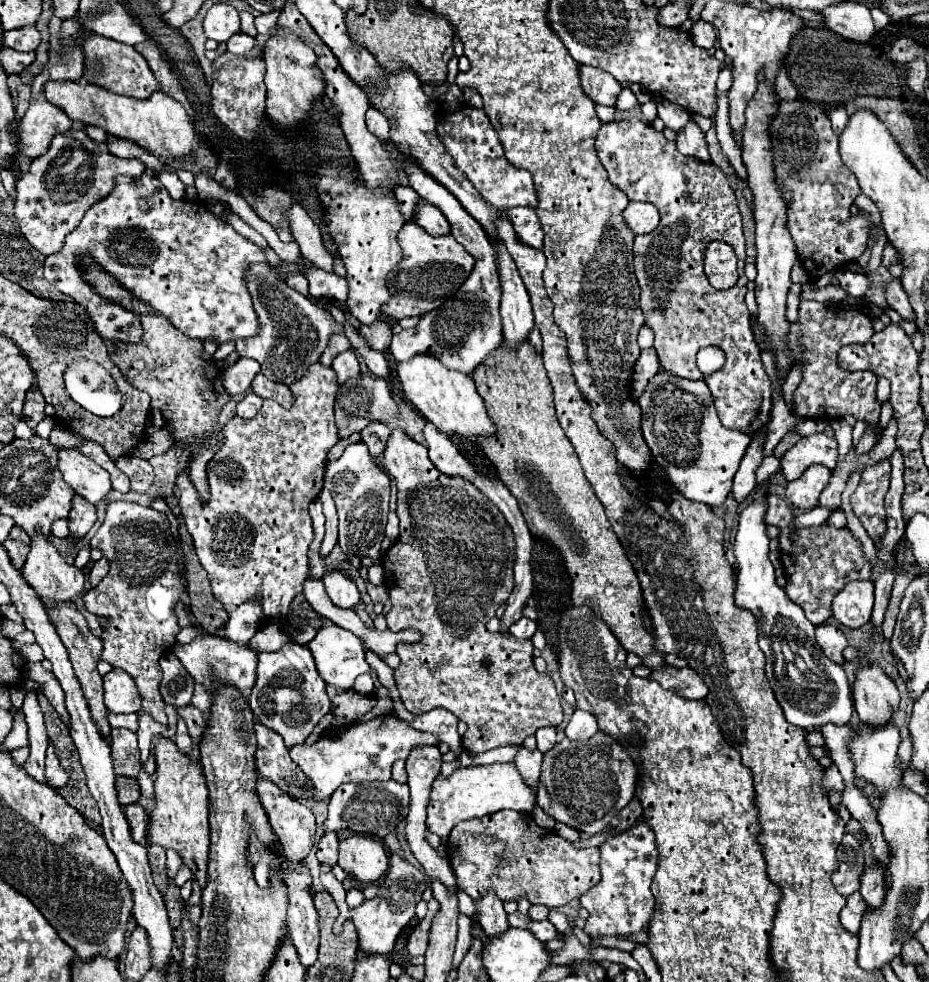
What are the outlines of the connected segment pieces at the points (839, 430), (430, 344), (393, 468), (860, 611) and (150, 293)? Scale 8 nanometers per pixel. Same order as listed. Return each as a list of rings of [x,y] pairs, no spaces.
[[[836,419],[830,423],[830,427],[834,429],[836,433],[836,441],[840,445],[840,451],[838,451],[838,461],[842,461],[842,457],[846,457],[846,453],[850,451],[852,447],[852,427],[844,421],[844,419]]]
[[[406,157],[406,173],[410,179],[410,187],[426,201],[430,201],[434,207],[438,207],[444,217],[448,219],[452,227],[452,235],[456,241],[474,255],[476,265],[470,277],[464,281],[464,285],[458,289],[458,293],[444,301],[440,307],[432,309],[430,313],[424,313],[420,317],[420,323],[412,329],[404,329],[402,333],[392,337],[390,343],[390,353],[394,359],[400,361],[410,361],[410,357],[416,355],[432,355],[446,365],[446,369],[460,371],[466,375],[472,375],[474,369],[490,355],[494,349],[500,347],[504,341],[502,337],[502,317],[500,317],[500,273],[498,273],[498,257],[496,257],[496,247],[494,241],[488,237],[486,231],[482,231],[482,225],[462,209],[460,201],[442,185],[438,185],[428,173],[424,173],[410,157]]]
[[[392,429],[390,433],[384,451],[384,467],[396,479],[396,513],[400,519],[400,537],[392,549],[384,553],[384,577],[392,601],[386,621],[390,631],[414,627],[422,635],[418,643],[398,643],[396,647],[402,663],[394,671],[394,679],[404,707],[416,715],[434,707],[452,711],[468,725],[462,747],[472,755],[510,743],[522,745],[524,739],[534,735],[540,727],[558,727],[562,721],[560,697],[548,673],[536,671],[532,643],[486,629],[486,623],[514,589],[514,533],[500,509],[468,481],[438,473],[428,459],[426,447],[410,439],[402,429]]]
[[[870,579],[866,581],[854,581],[848,583],[832,603],[834,617],[846,625],[846,627],[862,627],[870,621],[874,605],[874,583]]]
[[[148,169],[144,171],[140,181],[118,177],[114,191],[86,211],[82,225],[78,225],[66,237],[64,247],[58,253],[48,255],[44,263],[46,281],[50,281],[58,291],[70,295],[76,303],[84,305],[96,323],[96,331],[102,337],[106,337],[106,341],[108,339],[112,343],[142,341],[142,321],[138,313],[130,313],[130,309],[122,309],[122,305],[114,305],[112,301],[102,299],[102,295],[98,295],[96,289],[84,279],[84,273],[78,265],[78,261],[82,261],[84,255],[90,255],[128,293],[134,293],[138,301],[146,301],[146,305],[168,317],[168,321],[172,321],[184,335],[192,339],[198,339],[202,343],[216,341],[218,345],[222,345],[226,341],[236,341],[240,337],[254,337],[262,329],[258,325],[258,315],[254,313],[252,297],[250,291],[246,289],[244,275],[252,263],[268,263],[266,249],[258,247],[256,243],[248,241],[244,235],[234,231],[228,223],[216,217],[202,201],[198,199],[174,201],[170,193],[166,193],[158,177],[154,177],[154,173],[150,173]]]

